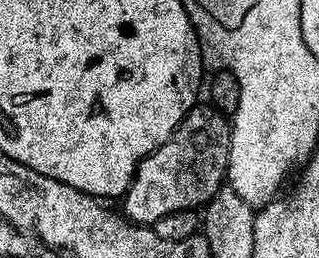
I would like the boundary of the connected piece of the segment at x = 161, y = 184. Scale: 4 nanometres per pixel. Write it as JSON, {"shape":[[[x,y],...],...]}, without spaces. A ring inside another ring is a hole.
{"shape":[[[213,105],[192,106],[185,111],[173,134],[139,162],[130,186],[121,199],[121,213],[129,221],[153,224],[157,218],[201,207],[223,185],[228,149],[227,119],[225,122],[221,118],[223,115]]]}

